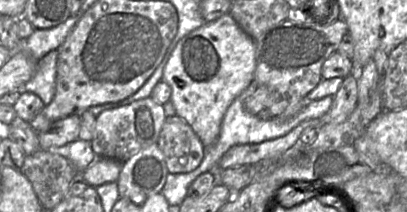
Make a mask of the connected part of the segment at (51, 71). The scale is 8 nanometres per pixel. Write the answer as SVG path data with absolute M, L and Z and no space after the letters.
M53 50L36 62L32 78L25 84L25 91L38 95L45 105L54 98L56 92L58 51Z

